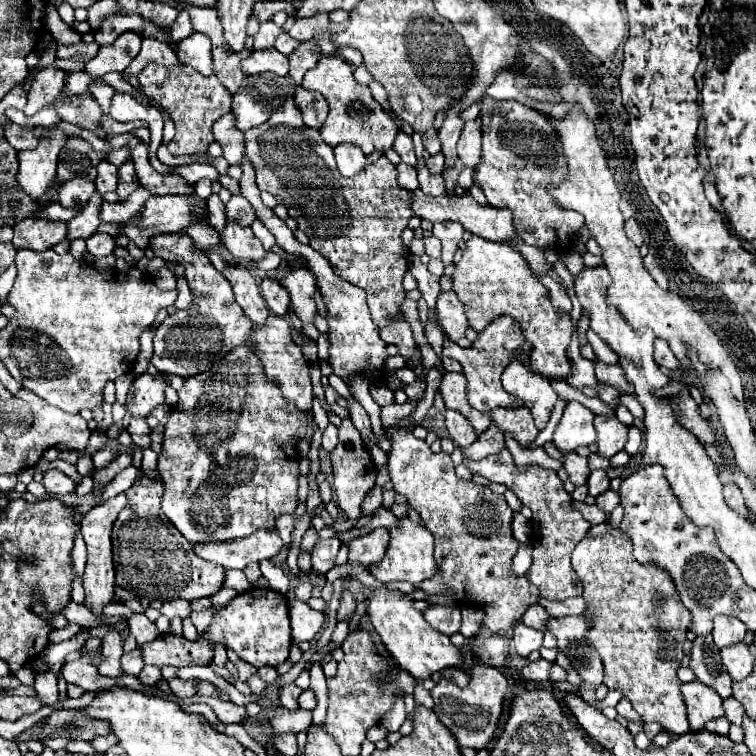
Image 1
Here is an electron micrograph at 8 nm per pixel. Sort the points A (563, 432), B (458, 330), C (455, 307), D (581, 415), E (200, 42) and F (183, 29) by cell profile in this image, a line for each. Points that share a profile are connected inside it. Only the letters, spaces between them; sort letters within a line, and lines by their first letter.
A D
B C
E
F

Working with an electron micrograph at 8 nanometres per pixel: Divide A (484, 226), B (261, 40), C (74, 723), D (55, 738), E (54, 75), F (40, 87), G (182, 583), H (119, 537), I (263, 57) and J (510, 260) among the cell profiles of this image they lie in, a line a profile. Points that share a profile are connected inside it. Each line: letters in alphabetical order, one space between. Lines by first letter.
A
B
C D
E F
G H
I
J

